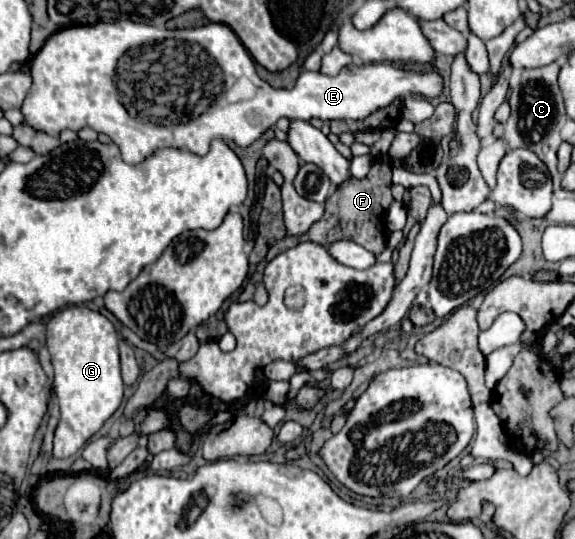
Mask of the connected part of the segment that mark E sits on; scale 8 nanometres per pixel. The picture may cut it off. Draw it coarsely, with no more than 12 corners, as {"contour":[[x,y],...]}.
{"contour":[[227,24],[61,28],[25,126],[251,146],[283,116],[363,120],[435,72],[349,64],[291,90]]}

